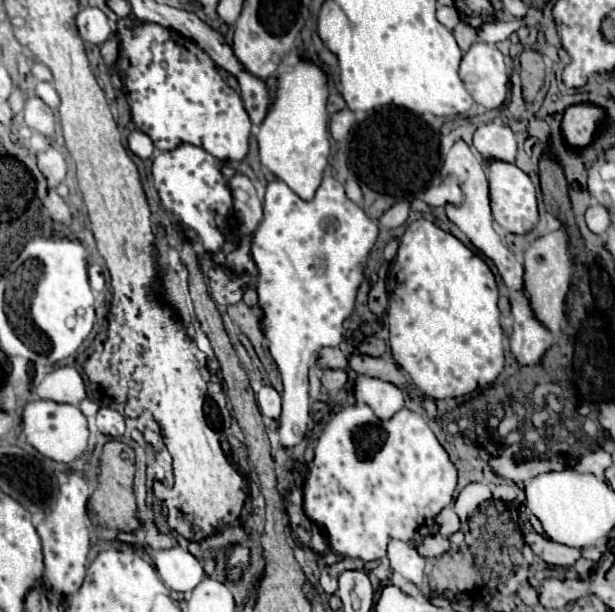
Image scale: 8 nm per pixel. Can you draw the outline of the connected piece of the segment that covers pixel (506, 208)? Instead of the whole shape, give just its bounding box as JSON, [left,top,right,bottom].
[485,160,539,234]

